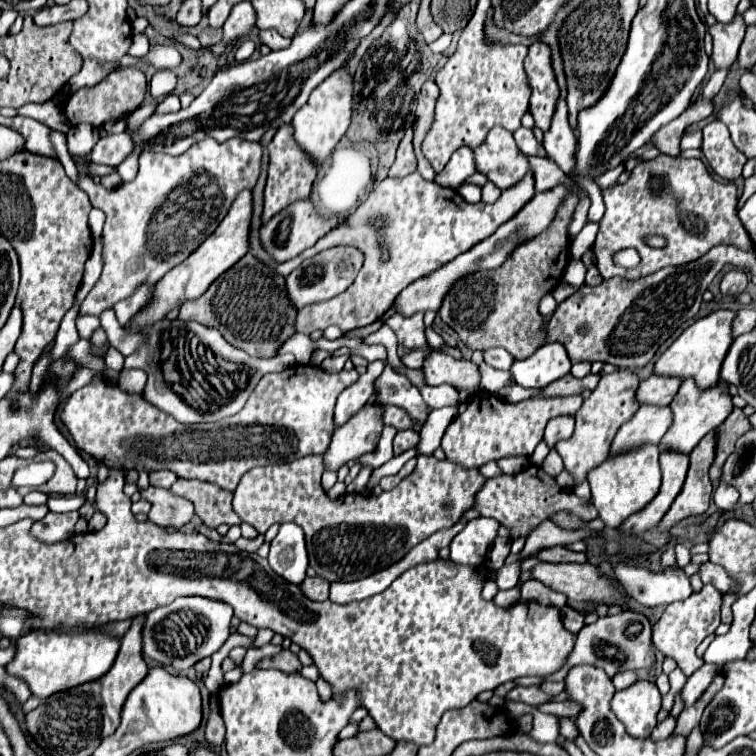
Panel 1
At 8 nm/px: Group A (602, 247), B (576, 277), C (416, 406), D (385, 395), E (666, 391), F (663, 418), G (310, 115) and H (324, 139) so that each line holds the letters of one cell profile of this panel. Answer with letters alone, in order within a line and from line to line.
A
B
C D
E
F
G H

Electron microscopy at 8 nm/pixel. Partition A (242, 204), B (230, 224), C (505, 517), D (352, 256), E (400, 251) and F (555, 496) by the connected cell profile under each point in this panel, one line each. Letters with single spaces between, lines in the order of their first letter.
A B
C F
D
E

